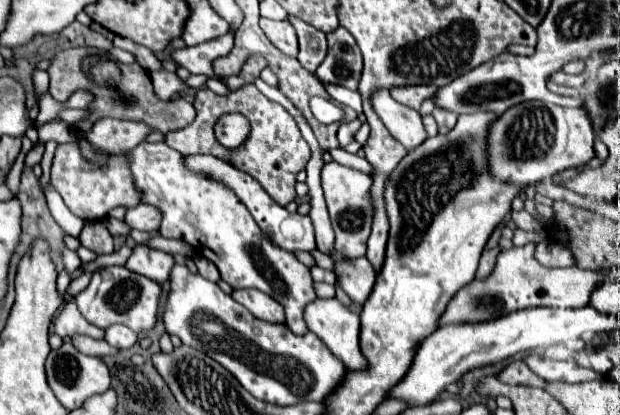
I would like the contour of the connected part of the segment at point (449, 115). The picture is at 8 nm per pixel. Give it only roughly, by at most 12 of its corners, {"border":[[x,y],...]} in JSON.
{"border":[[434,107],[432,115],[436,119],[440,133],[456,125],[458,119],[452,111],[442,111]]}

